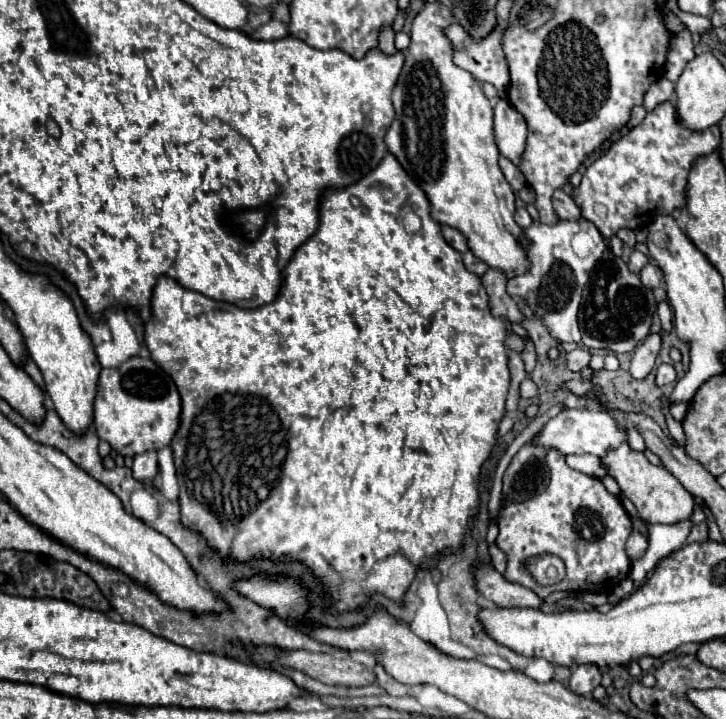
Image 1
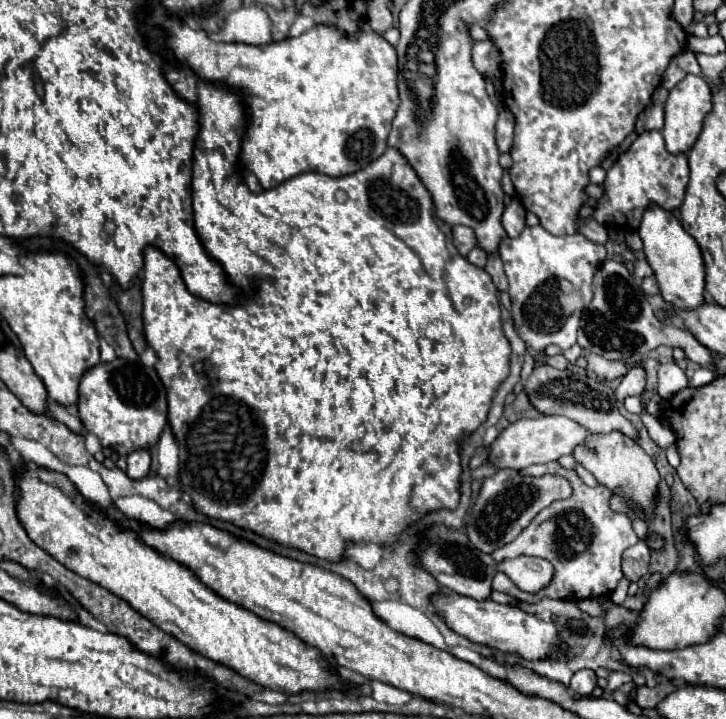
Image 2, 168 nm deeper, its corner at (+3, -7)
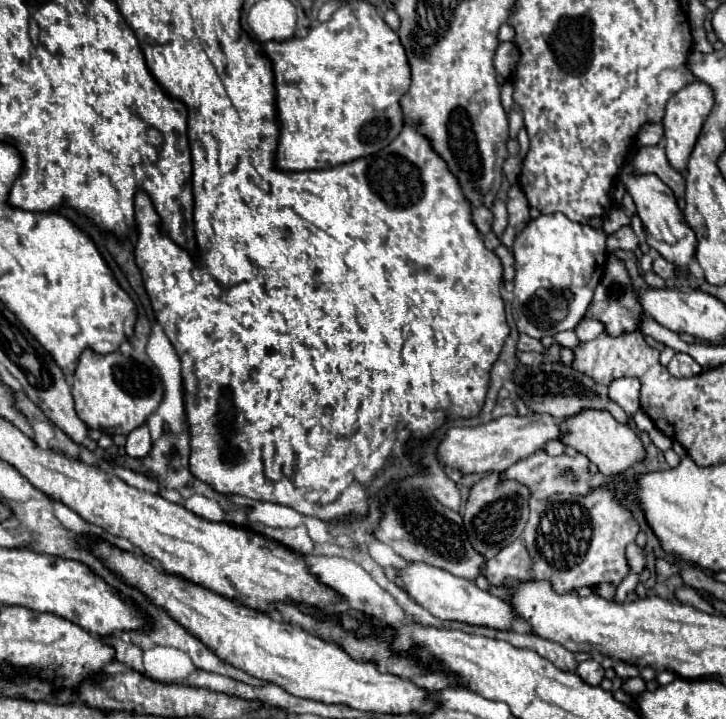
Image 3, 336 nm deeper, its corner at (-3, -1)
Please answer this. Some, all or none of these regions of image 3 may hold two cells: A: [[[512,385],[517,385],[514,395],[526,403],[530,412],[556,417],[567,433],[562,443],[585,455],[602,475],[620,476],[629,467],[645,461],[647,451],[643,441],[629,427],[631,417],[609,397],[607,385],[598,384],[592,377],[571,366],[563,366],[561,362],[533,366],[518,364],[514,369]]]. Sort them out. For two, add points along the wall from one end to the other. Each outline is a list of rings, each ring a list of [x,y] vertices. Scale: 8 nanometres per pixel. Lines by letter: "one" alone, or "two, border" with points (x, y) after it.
A: two, border (560, 421), (573, 416), (585, 408), (593, 408), (606, 410), (617, 420), (627, 424)

